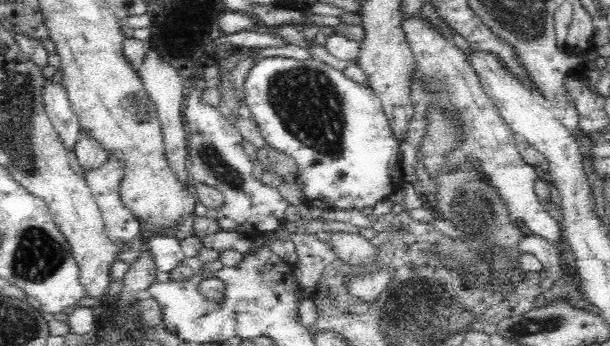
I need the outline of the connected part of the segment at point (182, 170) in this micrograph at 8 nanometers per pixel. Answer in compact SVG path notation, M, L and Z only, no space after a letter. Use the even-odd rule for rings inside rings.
M149 41L150 50L146 53L146 59L141 65L139 72L142 76L142 81L146 92L150 96L150 99L156 104L158 108L158 119L162 124L163 141L165 146L165 154L167 155L168 162L171 163L172 170L183 181L185 185L189 185L190 179L186 166L188 162L187 143L184 129L183 120L183 105L185 101L184 94L184 79L182 79L178 72L175 71L171 65L164 63L160 56L151 47L151 41Z

